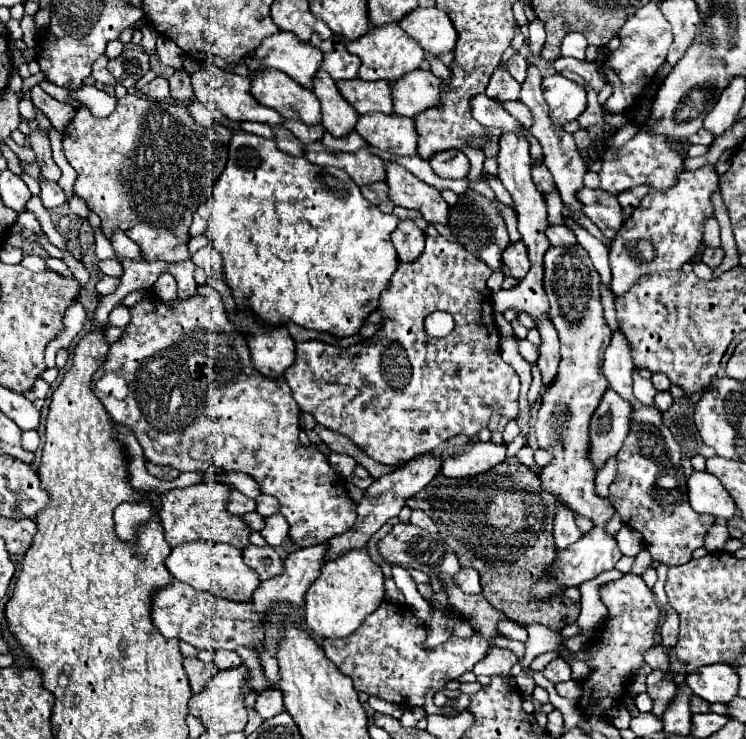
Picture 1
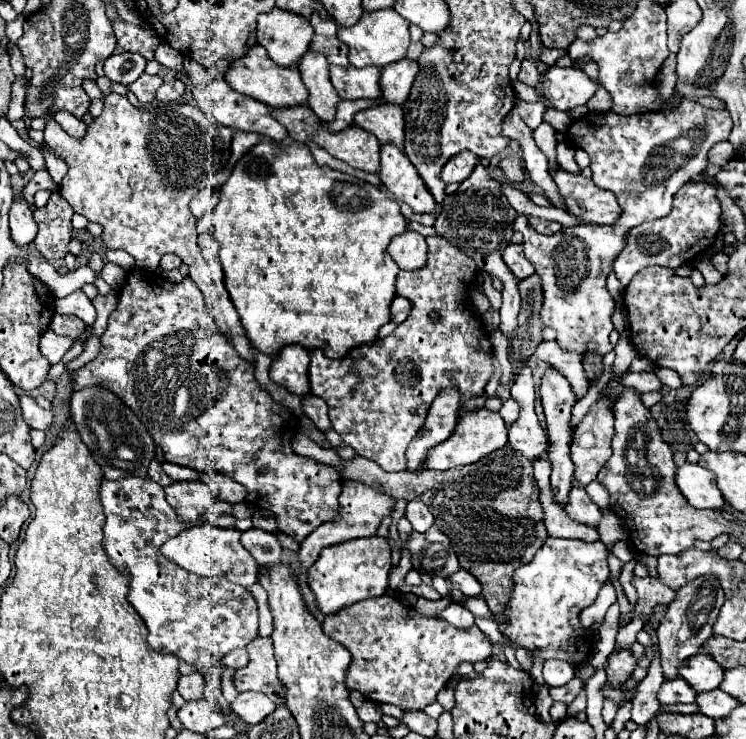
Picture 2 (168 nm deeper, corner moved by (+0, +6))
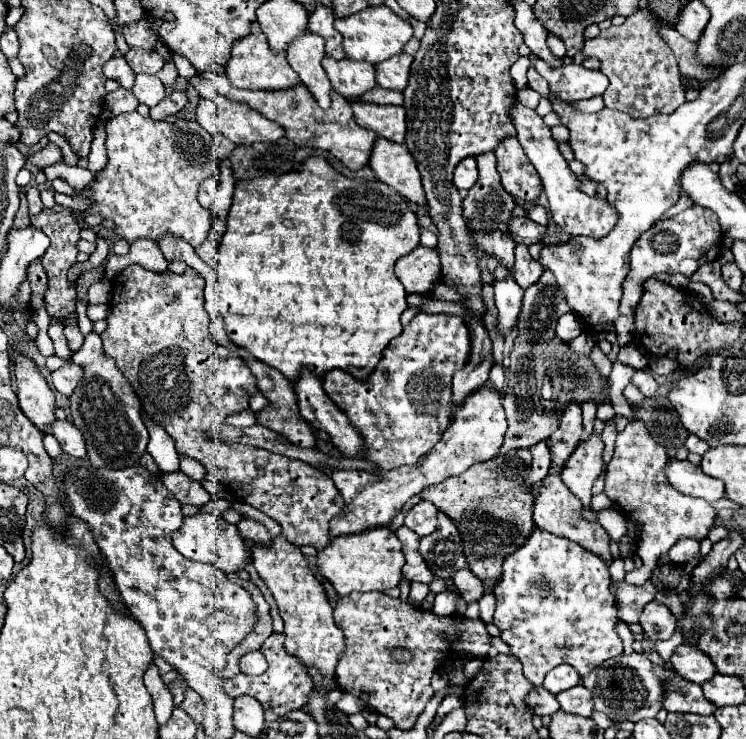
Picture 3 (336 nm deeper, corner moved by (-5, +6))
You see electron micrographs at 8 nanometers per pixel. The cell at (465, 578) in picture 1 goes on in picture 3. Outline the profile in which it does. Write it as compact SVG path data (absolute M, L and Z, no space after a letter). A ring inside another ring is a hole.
M468 568L456 570L456 574L454 574L452 580L454 580L460 596L466 602L476 602L476 600L482 598L482 594L484 594L482 582L480 582L480 578L476 578L476 574L472 574L472 570L468 570Z

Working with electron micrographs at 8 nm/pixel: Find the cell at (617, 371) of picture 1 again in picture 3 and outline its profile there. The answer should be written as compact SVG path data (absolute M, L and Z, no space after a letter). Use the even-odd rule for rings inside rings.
M642 422L628 424L616 436L616 450L612 462L606 466L604 492L612 502L622 506L622 514L640 526L640 542L636 554L644 562L644 570L650 574L658 566L660 554L666 554L680 538L704 540L708 530L716 522L716 512L706 500L698 500L680 494L666 478L664 468L668 464L666 450L654 444Z

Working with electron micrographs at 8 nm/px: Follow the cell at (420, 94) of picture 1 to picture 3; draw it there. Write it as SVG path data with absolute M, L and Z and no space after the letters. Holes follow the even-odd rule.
M400 52L380 64L376 64L376 82L388 90L404 90L410 76L412 56Z

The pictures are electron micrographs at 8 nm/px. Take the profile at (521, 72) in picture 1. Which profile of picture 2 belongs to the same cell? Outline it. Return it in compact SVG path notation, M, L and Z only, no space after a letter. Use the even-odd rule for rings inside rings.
M527 58L523 60L521 72L519 72L519 80L525 82L527 86L537 86L537 82L539 82L539 72L537 72L535 62L531 62L531 60L527 60Z

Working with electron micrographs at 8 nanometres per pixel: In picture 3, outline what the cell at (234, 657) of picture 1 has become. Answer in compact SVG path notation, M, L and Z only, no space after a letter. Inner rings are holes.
M260 650L248 652L240 658L240 672L244 674L264 674L266 670L266 658Z

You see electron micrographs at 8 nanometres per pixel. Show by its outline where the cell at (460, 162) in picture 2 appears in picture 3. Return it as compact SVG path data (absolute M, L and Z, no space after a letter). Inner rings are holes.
M464 158L456 170L454 170L454 186L458 190L470 190L470 186L476 182L478 178L478 168L476 168L476 160L474 158Z

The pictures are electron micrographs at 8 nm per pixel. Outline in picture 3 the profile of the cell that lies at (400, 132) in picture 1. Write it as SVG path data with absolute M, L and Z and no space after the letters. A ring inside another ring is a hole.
M360 100L352 102L354 120L368 130L374 130L378 136L398 142L404 142L406 134L406 114L402 106L376 106Z

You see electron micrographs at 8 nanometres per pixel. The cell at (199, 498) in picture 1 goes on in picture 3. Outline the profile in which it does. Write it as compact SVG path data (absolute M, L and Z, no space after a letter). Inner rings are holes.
M164 472L162 482L166 488L176 496L180 504L192 504L192 506L204 506L212 496L210 492L200 484L190 480L184 472Z

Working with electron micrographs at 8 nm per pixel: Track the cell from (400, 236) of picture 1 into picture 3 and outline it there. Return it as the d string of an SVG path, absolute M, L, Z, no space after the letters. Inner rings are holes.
M418 246L414 252L396 262L396 276L408 294L428 296L440 280L440 270L438 252L424 246Z

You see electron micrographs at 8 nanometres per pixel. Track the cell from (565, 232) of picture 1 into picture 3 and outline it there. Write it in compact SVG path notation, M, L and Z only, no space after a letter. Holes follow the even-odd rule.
M528 216L512 218L512 222L508 222L508 232L512 232L514 242L526 244L526 246L538 244L546 236L546 228L536 224L536 222L532 222Z

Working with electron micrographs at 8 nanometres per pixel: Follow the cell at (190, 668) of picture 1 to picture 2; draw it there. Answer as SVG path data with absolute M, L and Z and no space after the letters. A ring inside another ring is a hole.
M199 672L187 674L187 676L179 676L179 684L177 684L177 692L185 698L185 700L195 700L201 698L205 690L205 678Z

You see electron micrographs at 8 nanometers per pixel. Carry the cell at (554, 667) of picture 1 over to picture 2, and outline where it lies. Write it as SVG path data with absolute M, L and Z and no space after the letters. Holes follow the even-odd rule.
M545 660L543 678L547 686L563 686L575 676L575 668L563 660Z

